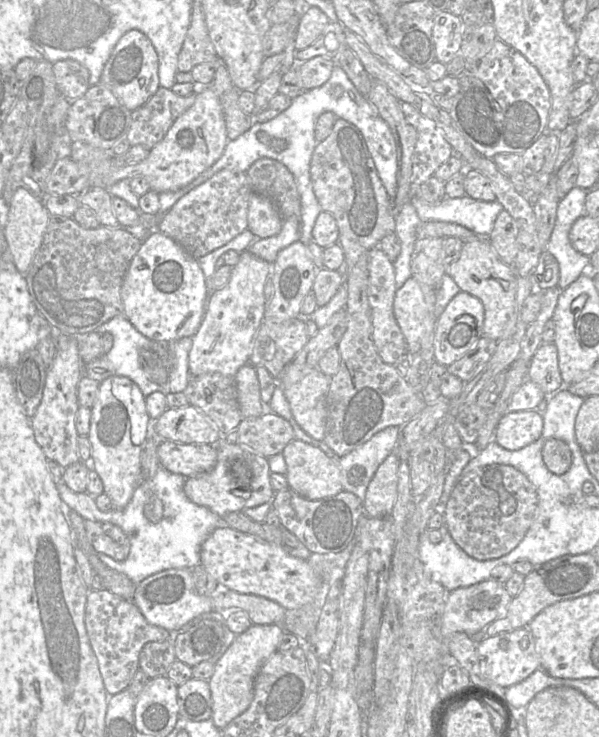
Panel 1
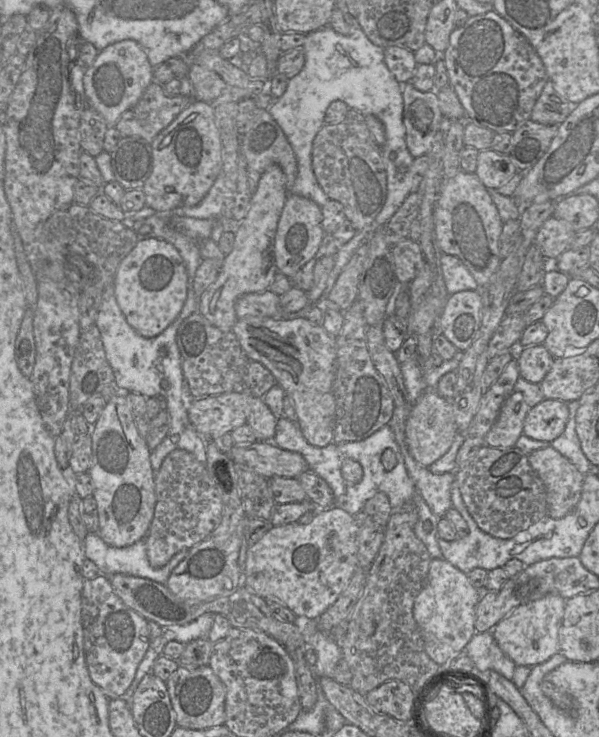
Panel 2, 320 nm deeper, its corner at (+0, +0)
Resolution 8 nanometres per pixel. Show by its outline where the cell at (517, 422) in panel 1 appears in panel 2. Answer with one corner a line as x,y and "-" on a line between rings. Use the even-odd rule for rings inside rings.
544,399
528,411
523,434
534,440
551,442
563,433
568,419
566,402

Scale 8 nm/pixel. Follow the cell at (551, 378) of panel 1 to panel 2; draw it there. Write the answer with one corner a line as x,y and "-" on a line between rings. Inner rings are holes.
544,345
519,348
516,360
520,376
533,384
540,384
550,370
554,357

